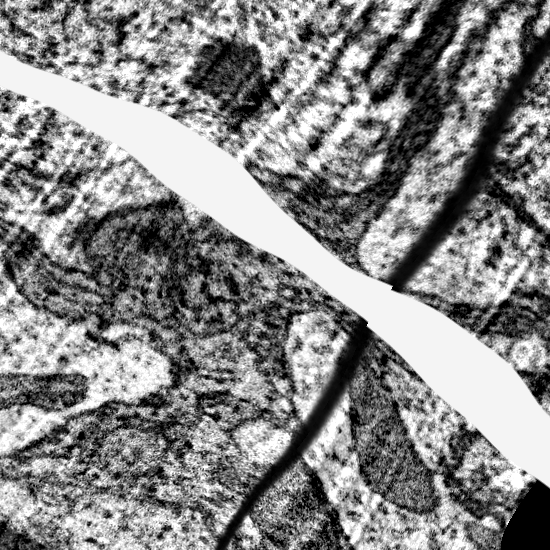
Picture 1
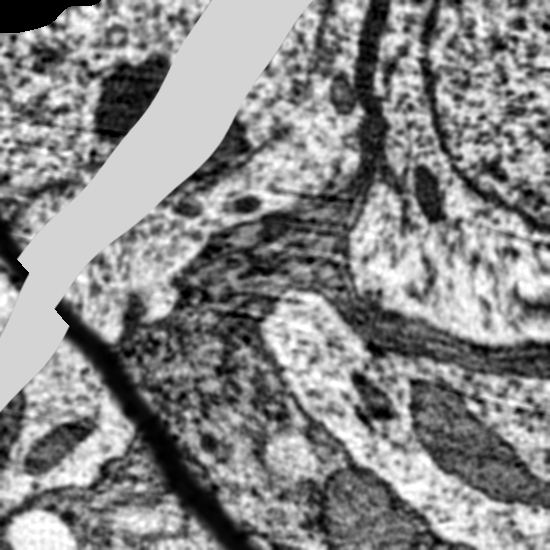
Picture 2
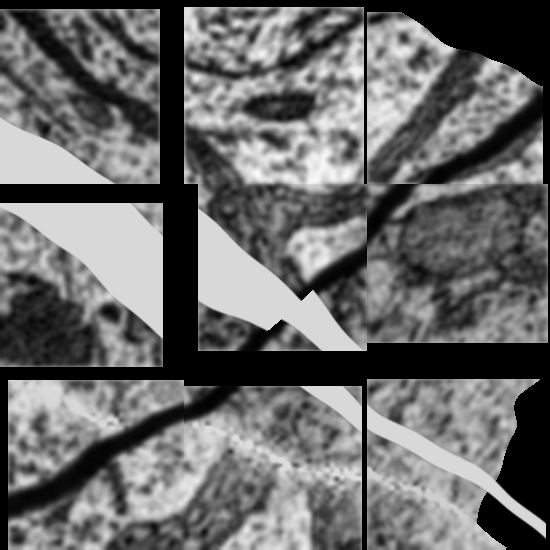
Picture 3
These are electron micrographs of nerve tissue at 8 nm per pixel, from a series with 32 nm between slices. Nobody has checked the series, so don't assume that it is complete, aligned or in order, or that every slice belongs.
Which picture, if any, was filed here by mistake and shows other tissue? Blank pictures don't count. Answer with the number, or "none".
none

